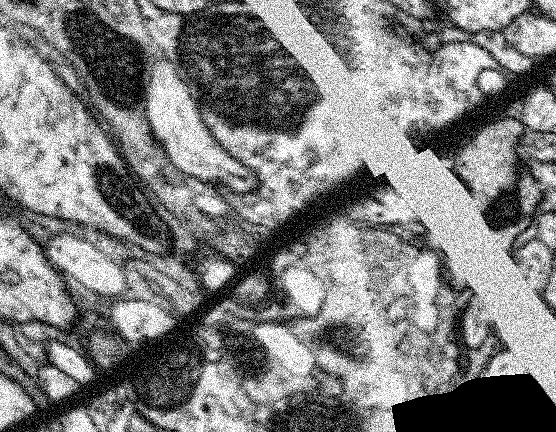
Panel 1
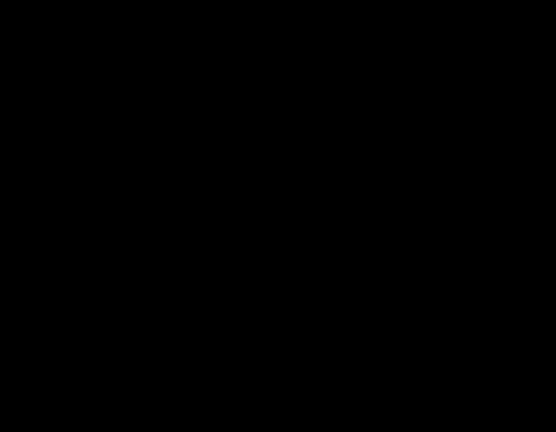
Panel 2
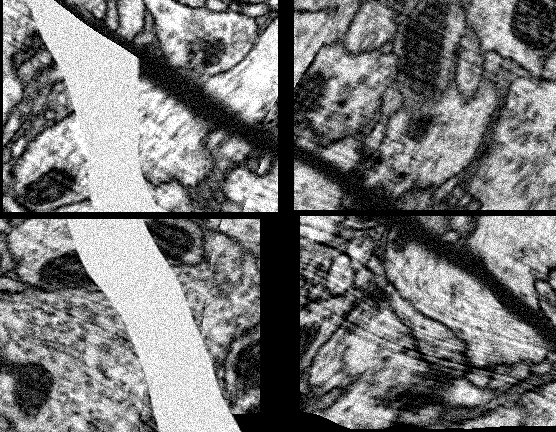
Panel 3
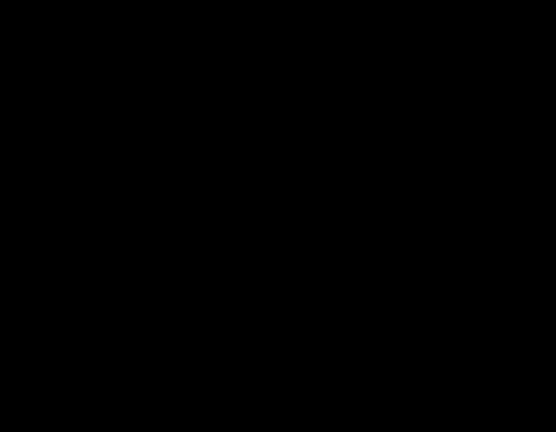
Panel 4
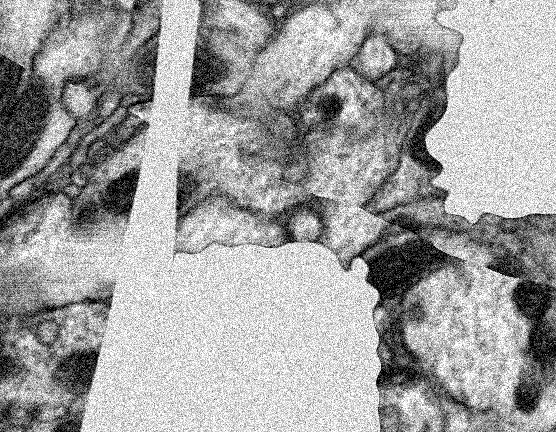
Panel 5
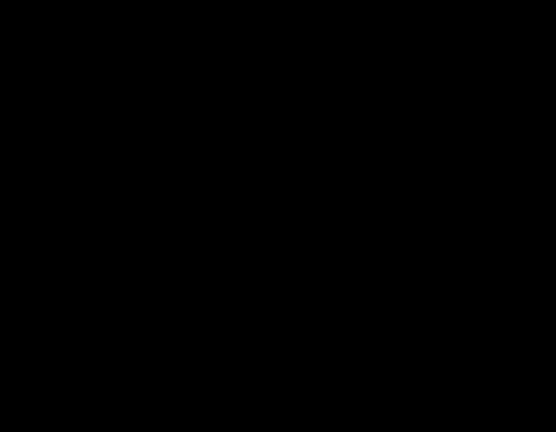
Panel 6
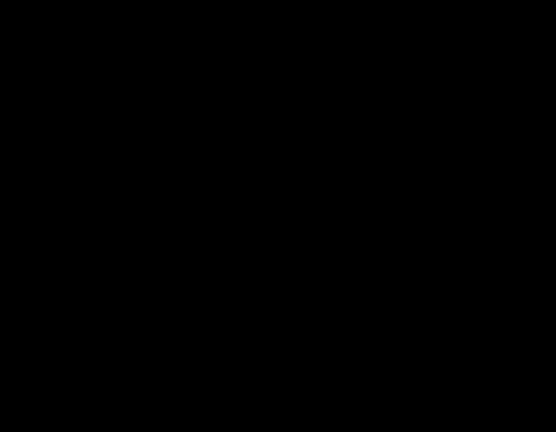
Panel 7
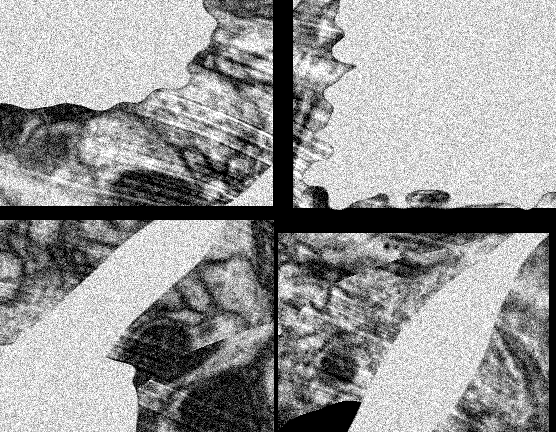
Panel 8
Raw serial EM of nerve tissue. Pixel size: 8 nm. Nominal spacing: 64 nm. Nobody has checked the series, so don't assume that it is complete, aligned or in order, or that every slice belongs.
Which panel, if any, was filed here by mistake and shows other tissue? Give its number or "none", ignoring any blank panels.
1

